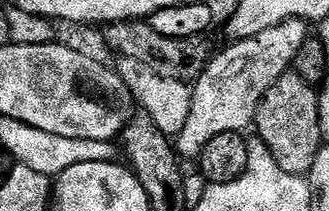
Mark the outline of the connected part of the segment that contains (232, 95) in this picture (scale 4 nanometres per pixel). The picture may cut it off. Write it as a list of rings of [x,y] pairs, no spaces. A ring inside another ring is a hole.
[[[292,19],[276,27],[268,27],[268,31],[260,31],[260,35],[252,35],[252,39],[235,40],[235,45],[228,46],[223,53],[215,52],[210,58],[210,66],[198,76],[197,81],[193,82],[188,123],[184,123],[184,131],[180,131],[176,138],[177,152],[183,158],[198,159],[216,135],[223,135],[224,132],[242,133],[249,125],[251,128],[258,116],[258,105],[267,91],[284,74],[291,72],[300,47],[304,47],[304,43],[311,36],[310,29],[311,26],[307,22]]]

